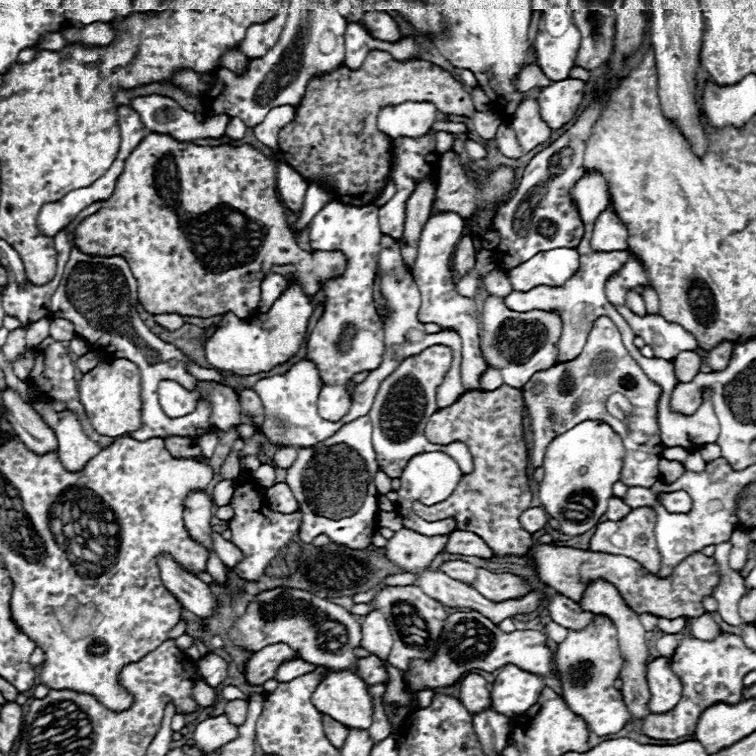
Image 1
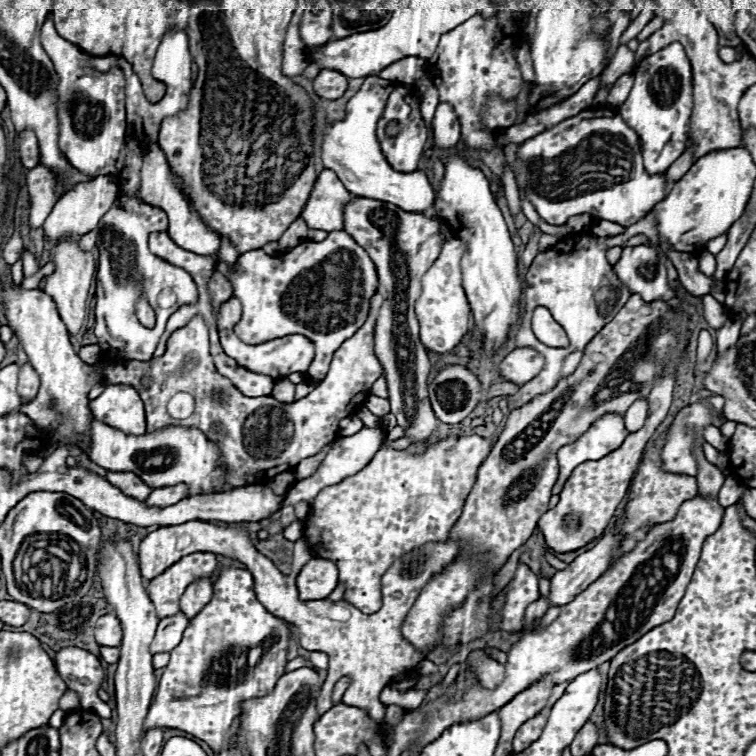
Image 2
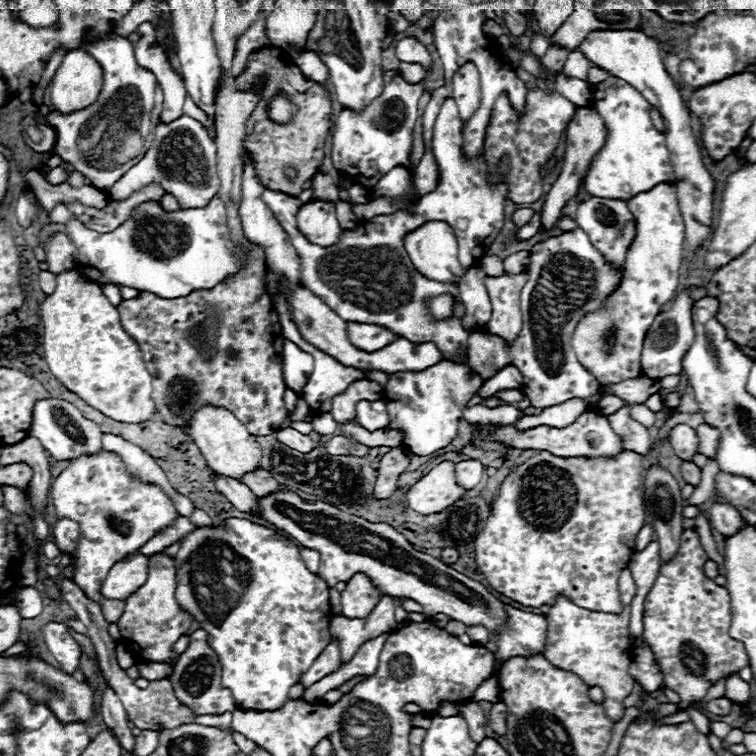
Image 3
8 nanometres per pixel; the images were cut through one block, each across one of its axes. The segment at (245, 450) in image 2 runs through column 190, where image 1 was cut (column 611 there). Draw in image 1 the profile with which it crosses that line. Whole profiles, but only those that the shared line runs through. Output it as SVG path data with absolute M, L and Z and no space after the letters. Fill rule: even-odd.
M600 316L594 322L594 328L588 336L588 342L582 354L570 362L556 364L548 370L536 372L530 382L522 388L522 396L528 408L530 428L532 428L532 448L530 448L530 466L542 466L546 446L562 432L574 428L584 420L602 420L618 432L624 444L624 468L620 472L620 482L626 486L644 486L652 488L658 480L658 462L662 458L664 444L660 440L658 428L658 400L662 388L652 382L644 370L630 358L622 344L620 330L608 316ZM610 394L624 394L634 406L632 416L618 420L608 414L606 400Z

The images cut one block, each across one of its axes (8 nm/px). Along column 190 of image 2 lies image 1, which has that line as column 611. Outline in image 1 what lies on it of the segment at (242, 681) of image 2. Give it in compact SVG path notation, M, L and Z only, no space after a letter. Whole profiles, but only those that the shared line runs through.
M598 614L592 624L582 630L568 630L564 642L556 646L554 652L554 672L560 680L562 698L568 708L582 716L590 730L598 736L608 736L620 732L628 720L630 712L624 704L620 690L614 688L614 680L620 676L622 656L618 650L616 626L608 616Z

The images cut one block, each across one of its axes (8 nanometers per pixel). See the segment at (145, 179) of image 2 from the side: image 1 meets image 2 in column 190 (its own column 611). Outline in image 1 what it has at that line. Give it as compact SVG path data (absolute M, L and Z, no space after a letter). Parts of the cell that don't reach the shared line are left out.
M610 206L598 216L590 246L594 252L614 252L614 250L626 250L628 232L622 220L610 210Z

